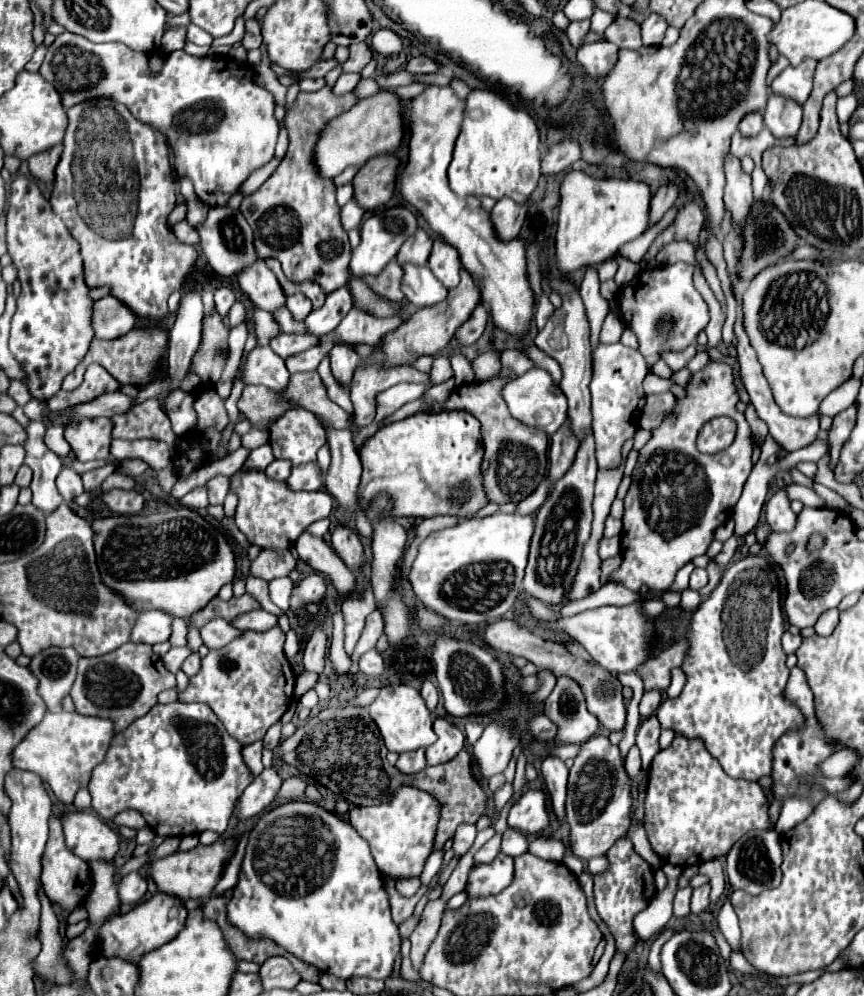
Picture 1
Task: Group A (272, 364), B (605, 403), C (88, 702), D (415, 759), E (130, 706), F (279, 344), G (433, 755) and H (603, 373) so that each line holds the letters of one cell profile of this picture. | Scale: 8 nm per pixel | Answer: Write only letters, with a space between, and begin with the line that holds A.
A
B H
C E
D
F
G

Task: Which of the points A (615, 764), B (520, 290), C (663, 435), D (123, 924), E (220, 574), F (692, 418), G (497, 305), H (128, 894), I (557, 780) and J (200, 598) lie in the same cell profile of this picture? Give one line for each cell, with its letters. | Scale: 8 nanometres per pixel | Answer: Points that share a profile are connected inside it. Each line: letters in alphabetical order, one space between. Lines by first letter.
A
B G
C F
D
E J
H
I

